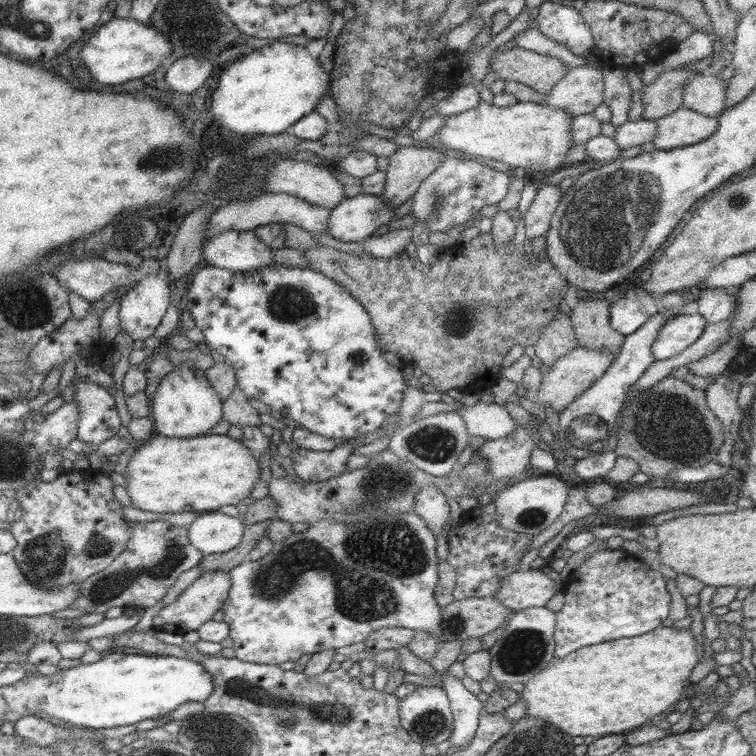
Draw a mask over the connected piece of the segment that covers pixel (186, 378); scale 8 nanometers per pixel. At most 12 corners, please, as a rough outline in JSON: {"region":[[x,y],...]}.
{"region":[[186,365],[151,399],[161,435],[212,432],[223,400],[205,371]]}

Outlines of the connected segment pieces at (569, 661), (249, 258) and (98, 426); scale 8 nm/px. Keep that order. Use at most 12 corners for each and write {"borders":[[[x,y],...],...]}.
{"borders":[[[690,628],[554,656],[526,716],[625,734],[686,697]],[[226,230],[203,246],[212,266],[246,272],[272,265],[255,231]],[[74,381],[77,438],[97,448],[120,430],[114,395]]]}

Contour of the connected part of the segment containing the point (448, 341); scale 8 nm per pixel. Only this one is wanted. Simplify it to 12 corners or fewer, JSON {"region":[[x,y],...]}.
{"region":[[302,251],[436,391],[496,384],[570,284],[546,252]]}

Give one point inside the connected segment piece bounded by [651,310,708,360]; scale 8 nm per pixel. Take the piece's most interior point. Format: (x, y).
(678, 333)

